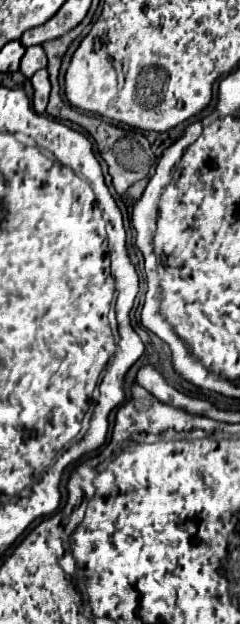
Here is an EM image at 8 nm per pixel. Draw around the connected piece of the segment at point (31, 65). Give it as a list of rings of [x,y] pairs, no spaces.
[[[42,46],[26,48],[26,54],[22,56],[22,62],[20,62],[20,72],[26,78],[32,78],[42,68],[46,68],[46,54],[44,54]]]

